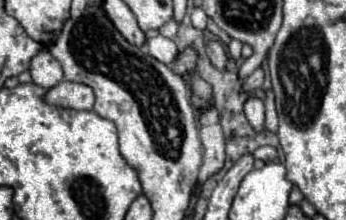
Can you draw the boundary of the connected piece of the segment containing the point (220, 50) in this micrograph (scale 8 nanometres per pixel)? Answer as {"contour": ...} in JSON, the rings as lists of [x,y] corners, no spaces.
{"contour":[[[220,41],[208,43],[208,45],[206,45],[206,55],[210,57],[210,61],[212,61],[212,65],[214,65],[216,69],[224,71],[226,61],[228,61],[228,55],[226,55],[226,49],[224,49],[224,45],[222,45]]]}

